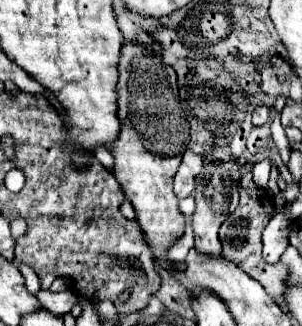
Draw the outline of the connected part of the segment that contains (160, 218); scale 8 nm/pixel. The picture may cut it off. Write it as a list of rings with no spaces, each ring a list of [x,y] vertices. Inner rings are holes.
[[[125,43],[119,63],[117,93],[123,127],[117,141],[111,143],[111,153],[115,157],[113,175],[123,187],[125,199],[135,209],[137,223],[147,245],[153,247],[155,261],[173,267],[175,261],[167,257],[167,249],[185,233],[185,217],[173,193],[173,177],[189,143],[189,123],[179,103],[177,75],[149,45]]]

